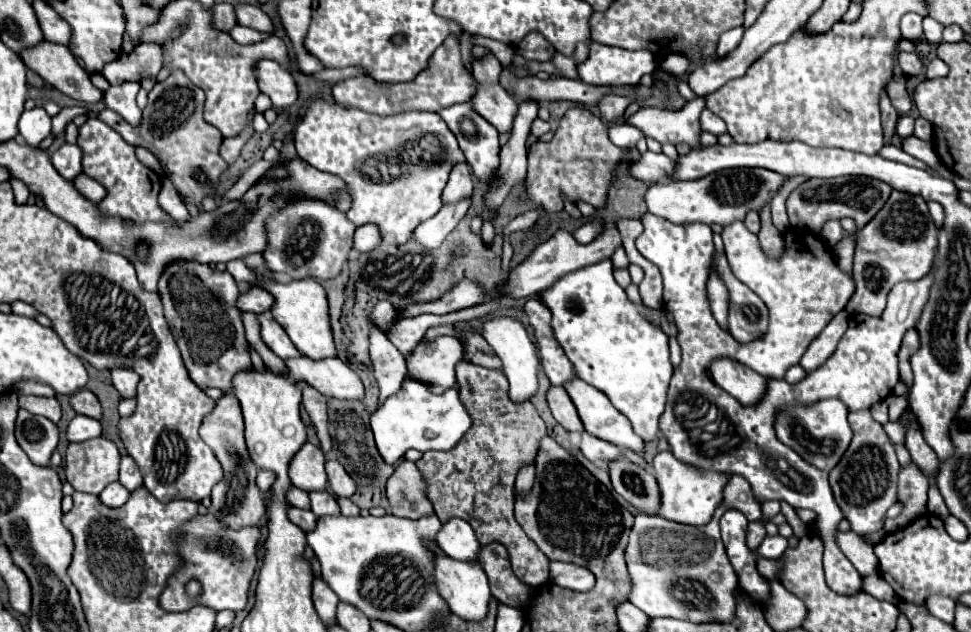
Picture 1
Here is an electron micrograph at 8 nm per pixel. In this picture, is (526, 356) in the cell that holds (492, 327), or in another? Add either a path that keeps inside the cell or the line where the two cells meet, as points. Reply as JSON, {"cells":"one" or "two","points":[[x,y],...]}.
{"cells":"one","points":[[510,340]]}

